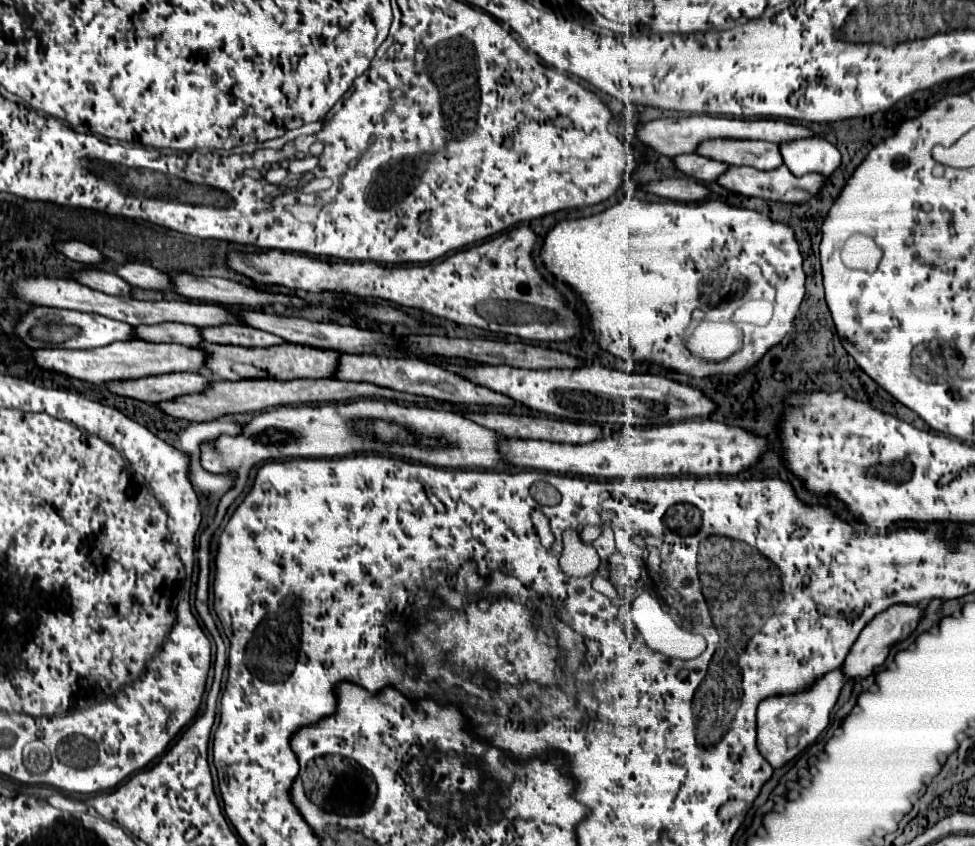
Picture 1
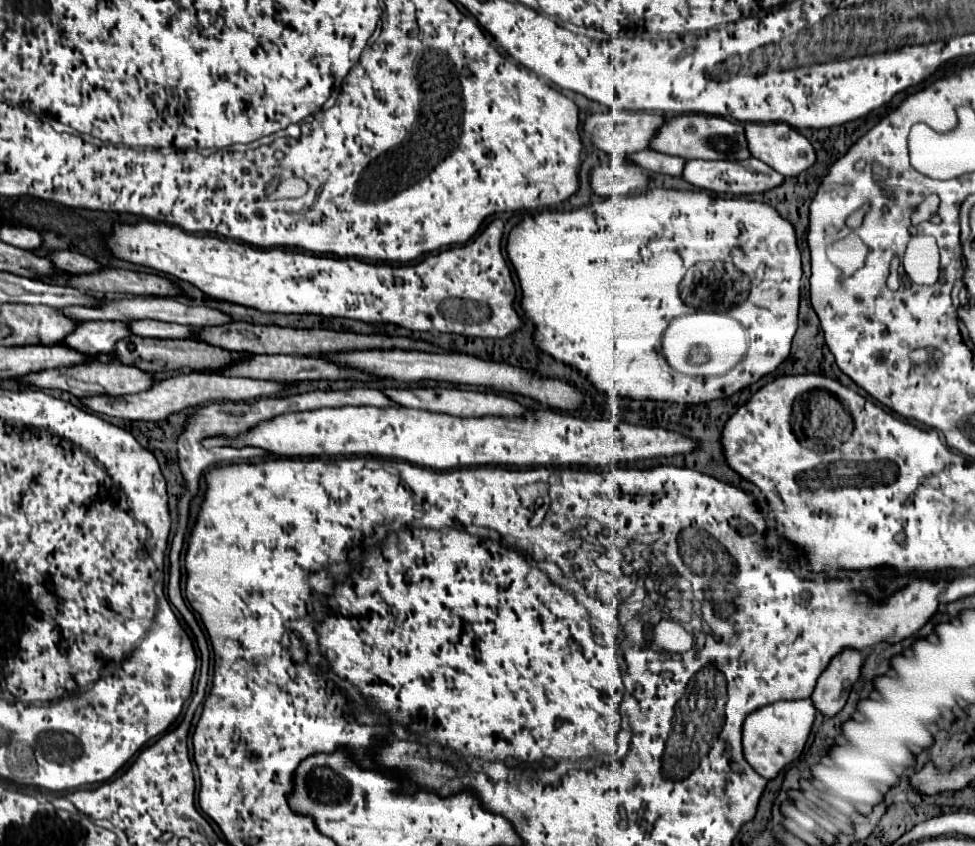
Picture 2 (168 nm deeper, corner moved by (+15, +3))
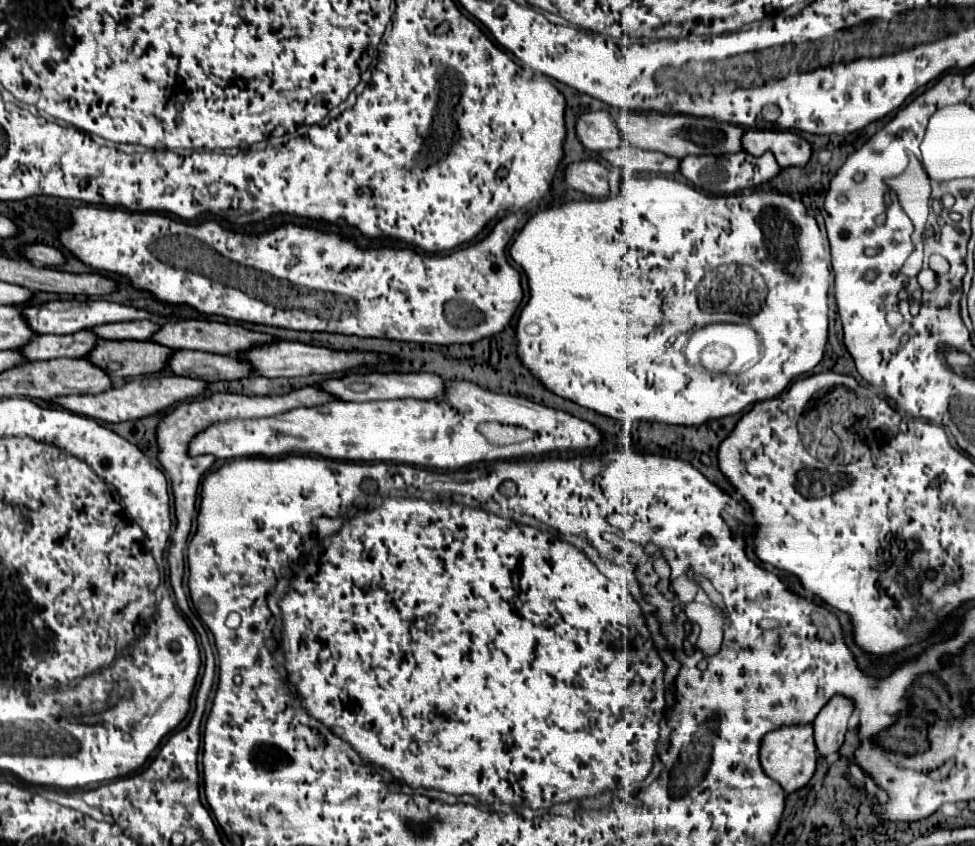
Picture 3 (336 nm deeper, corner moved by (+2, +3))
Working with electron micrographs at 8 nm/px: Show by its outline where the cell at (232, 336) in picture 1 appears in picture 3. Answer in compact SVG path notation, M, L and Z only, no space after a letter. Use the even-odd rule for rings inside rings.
M116 321L116 323L104 323L104 325L96 325L90 327L90 331L98 337L98 339L148 339L150 333L154 333L158 325L154 321Z

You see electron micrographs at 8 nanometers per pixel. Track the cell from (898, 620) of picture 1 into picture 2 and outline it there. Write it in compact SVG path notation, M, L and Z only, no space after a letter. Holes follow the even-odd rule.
M851 647L837 653L831 659L831 663L821 673L817 687L811 695L817 711L821 711L825 717L833 717L843 709L853 683L861 675L861 667L865 665L865 659L867 659L865 651Z

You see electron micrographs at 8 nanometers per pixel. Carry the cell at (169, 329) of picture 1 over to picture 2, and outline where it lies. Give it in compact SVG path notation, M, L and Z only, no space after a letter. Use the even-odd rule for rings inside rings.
M87 321L77 333L65 337L63 345L83 353L111 353L129 333L131 327L125 321Z

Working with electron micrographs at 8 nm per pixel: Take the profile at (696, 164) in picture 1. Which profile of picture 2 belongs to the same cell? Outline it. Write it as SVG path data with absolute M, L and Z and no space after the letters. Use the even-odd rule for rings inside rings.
M645 149L641 153L633 153L633 155L629 155L629 159L635 161L637 165L641 165L643 169L651 171L651 173L681 175L683 167L685 167L685 159L683 157L665 155L665 153L657 153L657 151L651 151L651 149Z

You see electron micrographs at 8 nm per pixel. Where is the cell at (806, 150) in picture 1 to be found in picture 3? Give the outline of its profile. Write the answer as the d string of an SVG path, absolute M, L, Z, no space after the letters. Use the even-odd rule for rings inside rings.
M746 129L742 135L742 149L750 155L770 151L780 167L804 167L812 155L808 141L800 135L776 129Z

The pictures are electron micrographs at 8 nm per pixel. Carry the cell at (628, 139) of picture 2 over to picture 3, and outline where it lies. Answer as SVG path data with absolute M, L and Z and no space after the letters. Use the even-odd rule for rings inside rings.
M608 111L582 113L576 119L576 135L586 149L598 153L622 145L622 137L618 137L618 129L614 129Z

